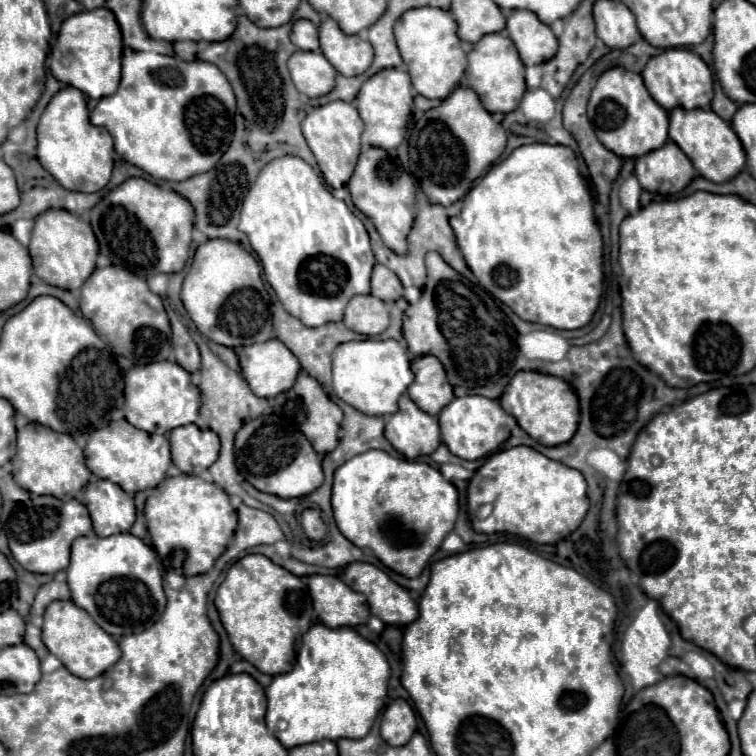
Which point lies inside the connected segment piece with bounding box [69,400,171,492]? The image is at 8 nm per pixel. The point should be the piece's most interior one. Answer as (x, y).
(135, 460)

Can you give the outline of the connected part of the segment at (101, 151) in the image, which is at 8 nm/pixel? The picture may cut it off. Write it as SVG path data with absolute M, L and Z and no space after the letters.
M65 86L47 104L37 126L37 160L67 190L97 192L109 182L113 170L113 138L105 128L89 122L87 102L81 90Z

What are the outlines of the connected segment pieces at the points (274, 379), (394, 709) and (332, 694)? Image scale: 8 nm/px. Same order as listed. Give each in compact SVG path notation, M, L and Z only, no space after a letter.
M277 338L239 348L237 356L239 356L239 364L241 364L241 376L253 388L253 394L261 396L261 398L273 398L277 394L287 392L295 384L295 378L301 368L297 356Z
M393 700L381 714L381 738L389 746L405 746L417 728L417 718L407 700Z
M313 624L303 634L303 646L293 670L275 676L265 689L269 700L265 724L285 748L319 740L361 738L383 708L387 680L387 658L373 642L367 642L353 628Z

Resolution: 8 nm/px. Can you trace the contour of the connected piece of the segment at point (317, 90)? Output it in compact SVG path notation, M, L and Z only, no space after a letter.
M295 52L289 58L289 72L295 88L307 98L319 98L333 90L337 70L321 52Z

